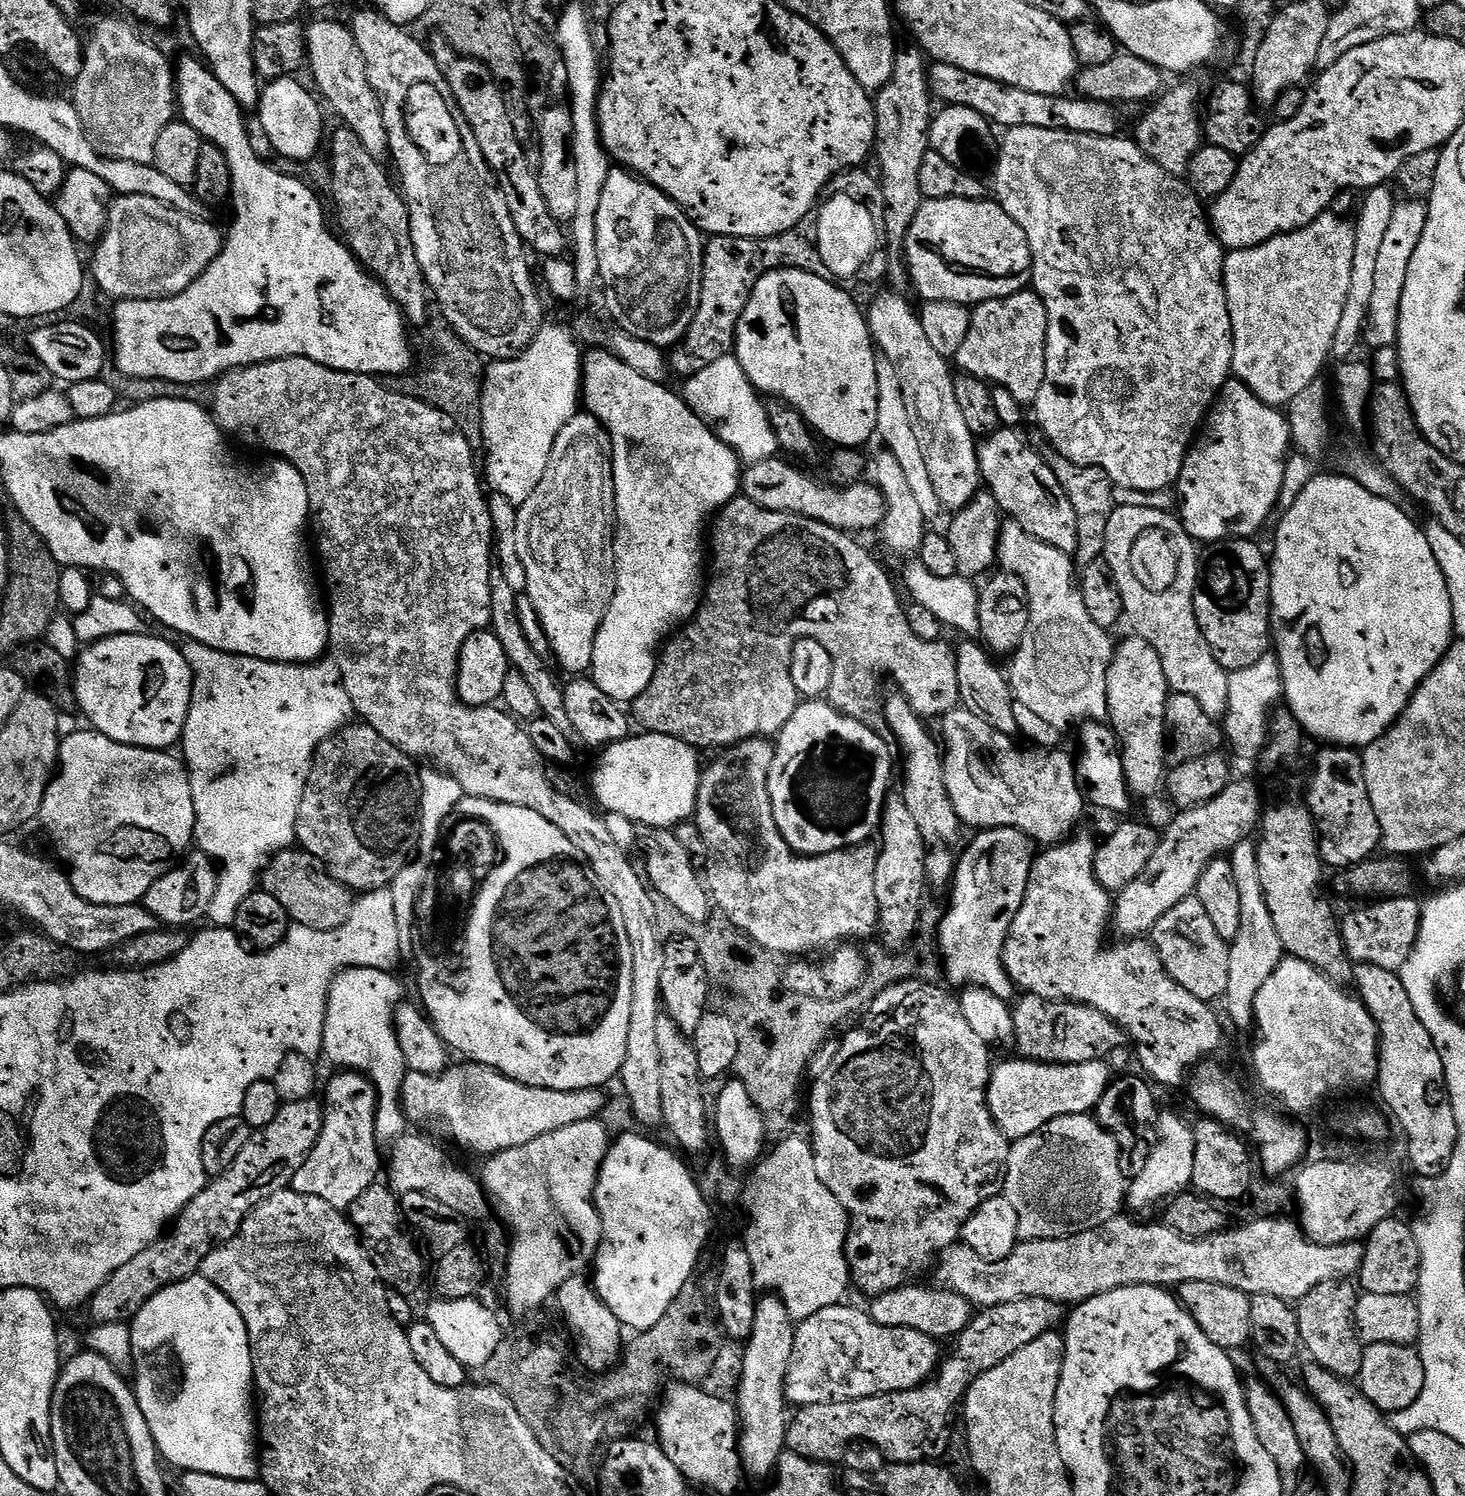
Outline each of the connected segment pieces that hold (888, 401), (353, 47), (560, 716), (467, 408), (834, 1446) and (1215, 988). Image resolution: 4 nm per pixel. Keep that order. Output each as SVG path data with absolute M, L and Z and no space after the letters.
M880 358L876 362L876 373L878 374L878 422L876 423L876 430L879 439L884 439L883 447L898 458L902 470L906 473L906 478L910 481L910 487L912 487L916 501L922 509L925 521L932 522L936 515L941 515L940 499L938 494L934 494L930 474L926 471L926 461L922 459L922 446L918 446L918 438L914 438L910 414L898 378L898 370L894 370L894 362Z
M320 18L318 22L311 25L308 24L305 29L305 40L308 46L307 67L312 67L312 76L316 79L316 84L320 87L319 95L341 116L343 127L349 128L354 134L358 134L358 138L362 142L362 146L366 146L366 154L370 154L374 159L381 162L389 159L388 151L388 131L386 130L386 122L384 115L380 109L380 99L376 96L376 91L370 86L370 78L366 74L366 62L362 58L362 50L358 50L356 38L354 38L351 29L338 22L324 20L328 18Z
M499 566L493 567L490 574L490 602L492 603L492 622L490 630L502 642L502 650L506 650L506 658L509 665L526 678L526 682L534 690L534 695L538 698L540 716L543 719L554 722L562 734L572 741L578 741L578 730L574 730L574 725L570 723L570 717L566 715L566 698L561 681L556 681L554 673L548 669L549 661L538 654L538 650L530 647L530 642L526 638L526 633L522 630L522 621L518 614L518 593L506 583L506 578L502 578L502 570Z
M448 330L445 333L444 341L440 344L441 350L444 351L444 361L437 368L432 368L429 372L420 372L417 376L390 376L387 377L386 383L398 394L418 398L430 407L442 410L447 416L454 418L454 422L470 442L470 450L474 454L480 454L484 452L482 394L486 364L480 353L475 352L457 332Z
M1018 1298L1018 1302L1002 1302L1002 1306L994 1306L993 1308L986 1308L977 1311L973 1315L971 1322L960 1331L959 1336L955 1337L952 1348L952 1353L943 1357L942 1363L939 1365L938 1371L934 1378L928 1380L927 1383L917 1386L914 1389L906 1390L905 1392L886 1393L878 1397L862 1398L861 1400L834 1402L830 1405L810 1405L808 1407L801 1407L795 1415L791 1417L788 1433L786 1434L786 1448L787 1451L798 1454L807 1460L818 1460L821 1462L840 1462L844 1455L848 1452L848 1447L851 1446L855 1440L865 1440L868 1444L873 1444L882 1455L885 1456L885 1461L894 1464L923 1464L925 1462L936 1462L948 1452L948 1447L952 1444L952 1423L958 1420L958 1409L965 1403L968 1387L980 1377L984 1372L994 1370L994 1366L998 1366L1002 1362L1006 1362L1006 1358L1010 1358L1010 1354L1018 1354L1018 1350L1022 1350L1022 1346L1030 1346L1030 1342L1034 1342L1034 1338L1042 1338L1042 1334L1059 1329L1066 1320L1066 1308L1063 1304L1056 1304L1053 1300L1046 1298Z
M1189 898L1162 915L1150 933L1150 942L1162 958L1164 969L1194 998L1216 1002L1223 997L1226 982L1230 982L1229 941L1218 938L1218 930L1210 923L1206 909L1197 898Z

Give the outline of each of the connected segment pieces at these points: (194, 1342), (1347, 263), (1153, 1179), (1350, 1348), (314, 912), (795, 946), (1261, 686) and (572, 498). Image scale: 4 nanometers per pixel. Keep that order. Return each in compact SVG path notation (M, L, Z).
M199 1274L183 1280L177 1284L166 1286L158 1290L138 1310L138 1314L130 1321L132 1329L132 1364L136 1368L136 1380L134 1379L134 1391L142 1414L146 1418L146 1426L150 1426L150 1434L156 1443L156 1451L165 1461L168 1460L174 1467L180 1468L184 1472L201 1472L202 1474L214 1474L222 1478L231 1480L254 1480L257 1479L260 1471L260 1458L258 1455L258 1412L254 1407L254 1377L252 1374L252 1351L250 1350L250 1338L248 1337L248 1327L246 1322L242 1322L242 1314L226 1298L218 1286L214 1286L204 1276Z
M1329 210L1310 226L1296 232L1283 232L1253 248L1229 251L1225 255L1224 289L1234 342L1232 376L1242 381L1262 402L1287 406L1306 390L1306 386L1321 379L1320 371L1332 356L1334 336L1350 292L1350 278L1354 278L1355 250L1355 223Z
M1176 1112L1159 1113L1156 1122L1157 1141L1152 1145L1152 1153L1146 1162L1142 1174L1131 1177L1126 1188L1126 1204L1133 1213L1144 1214L1155 1204L1163 1205L1165 1201L1180 1192L1192 1188L1194 1178L1194 1134L1192 1124L1184 1121Z
M1345 1278L1314 1286L1314 1290L1310 1290L1310 1294L1306 1294L1295 1305L1303 1351L1309 1352L1319 1367L1328 1368L1343 1380L1359 1377L1366 1347L1356 1329L1357 1299L1357 1285L1351 1279Z
M285 850L271 857L262 873L262 888L285 907L292 924L310 926L310 930L325 932L342 926L354 903L352 889L339 884L321 860L303 850Z
M768 738L739 741L732 747L724 748L717 756L720 757L709 768L707 765L703 769L694 813L694 822L708 847L710 859L706 869L706 887L715 907L727 916L733 926L739 928L752 943L757 944L765 953L785 952L786 955L792 956L788 958L800 958L808 954L804 952L821 951L820 953L823 953L825 950L837 947L841 942L861 942L860 940L866 939L867 936L875 937L880 926L879 904L875 893L875 868L878 866L880 856L877 845L872 842L857 844L855 848L845 848L843 852L831 852L821 856L801 856L800 853L792 851L792 847L784 841L778 830L778 822L774 822L774 806L770 802L768 779L770 778L770 766L776 757L773 741Z
M1269 654L1254 662L1254 666L1246 666L1246 670L1229 672L1228 681L1230 682L1230 698L1228 699L1228 709L1222 718L1222 731L1227 747L1232 747L1231 755L1237 756L1240 760L1259 761L1260 755L1268 745L1268 722L1270 713L1281 703L1284 695L1284 679L1280 669L1280 660L1274 654Z
M577 414L562 426L538 490L517 507L516 517L518 558L526 566L526 594L542 618L552 656L572 672L568 674L587 673L596 635L616 593L612 443L598 418Z

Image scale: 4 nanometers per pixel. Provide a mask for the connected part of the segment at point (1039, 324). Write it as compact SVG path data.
M1034 290L1015 292L1006 298L987 300L975 305L971 309L971 314L970 334L966 334L966 342L962 342L962 346L958 346L958 354L954 358L955 367L961 373L985 380L992 386L1010 390L1010 394L1014 394L1014 398L1022 406L1035 405L1038 390L1042 390L1046 378L1048 315L1044 299Z

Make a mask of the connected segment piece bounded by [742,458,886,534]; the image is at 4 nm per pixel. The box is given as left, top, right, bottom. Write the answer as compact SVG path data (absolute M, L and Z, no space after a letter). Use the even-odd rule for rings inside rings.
M773 458L771 460L763 460L757 464L749 464L742 472L742 492L749 500L752 500L758 506L762 506L766 510L774 510L775 512L789 512L790 514L798 514L805 516L811 520L822 522L826 526L836 528L840 532L849 534L860 534L856 532L872 532L883 529L884 519L886 518L886 498L882 494L882 490L875 482L852 482L846 488L823 488L818 481L812 476L807 476L800 468L795 468L792 464L787 464L781 458Z

